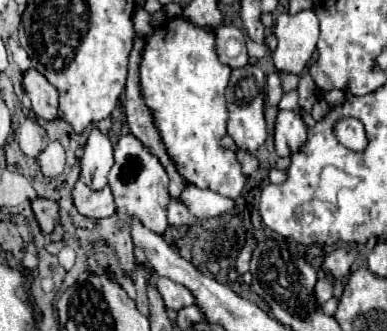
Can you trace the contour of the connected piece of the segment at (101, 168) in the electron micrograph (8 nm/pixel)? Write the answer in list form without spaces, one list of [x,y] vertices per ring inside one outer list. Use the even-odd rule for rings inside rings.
[[[93,128],[87,144],[83,146],[79,180],[83,180],[91,190],[101,190],[107,186],[107,176],[113,164],[115,158],[109,136],[103,134],[99,128]]]

